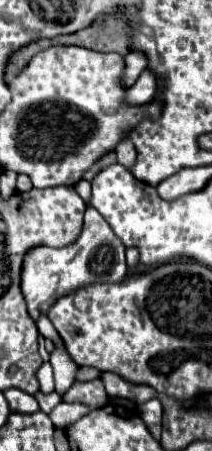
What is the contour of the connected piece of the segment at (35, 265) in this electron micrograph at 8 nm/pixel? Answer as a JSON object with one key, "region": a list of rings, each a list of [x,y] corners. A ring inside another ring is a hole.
{"region":[[[85,210],[83,234],[75,244],[67,248],[35,248],[23,260],[23,286],[33,300],[27,300],[29,316],[37,322],[39,316],[47,314],[49,308],[69,294],[89,284],[119,284],[127,278],[129,270],[125,264],[125,246],[113,234],[107,220],[97,210]]]}

